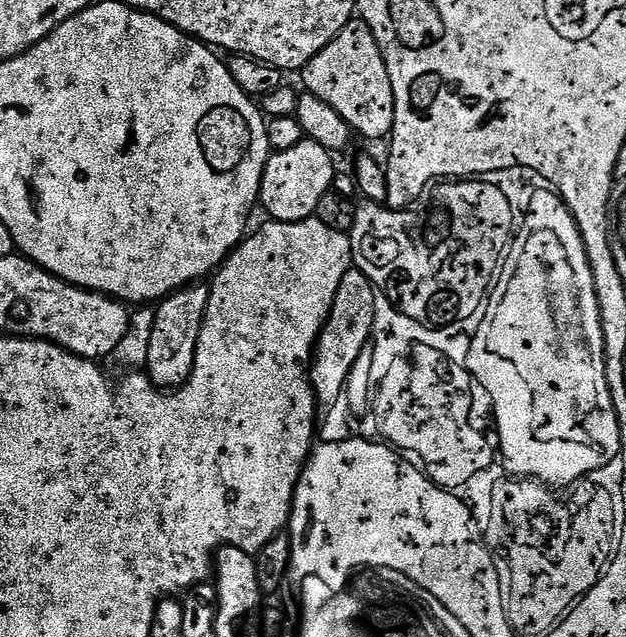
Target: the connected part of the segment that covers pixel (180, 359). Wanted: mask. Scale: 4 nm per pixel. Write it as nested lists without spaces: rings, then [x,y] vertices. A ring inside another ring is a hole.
[[[194,284],[184,290],[176,290],[168,298],[156,303],[155,322],[151,330],[145,366],[150,382],[158,388],[180,388],[191,376],[195,364],[195,352],[199,344],[199,332],[209,303],[210,287]]]

